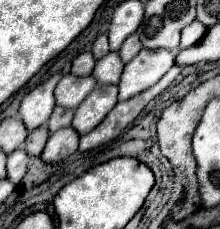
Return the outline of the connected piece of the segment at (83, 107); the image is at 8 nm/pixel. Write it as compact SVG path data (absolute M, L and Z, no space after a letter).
M98 86L96 90L92 90L92 94L76 108L76 116L72 122L72 128L78 134L88 134L90 130L94 130L104 118L106 114L116 106L118 102L118 86Z

